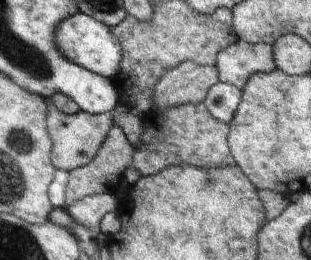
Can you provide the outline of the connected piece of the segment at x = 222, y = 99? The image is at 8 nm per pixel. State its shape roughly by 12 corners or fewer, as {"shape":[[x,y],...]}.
{"shape":[[219,81],[203,104],[229,125],[240,100],[236,86]]}

